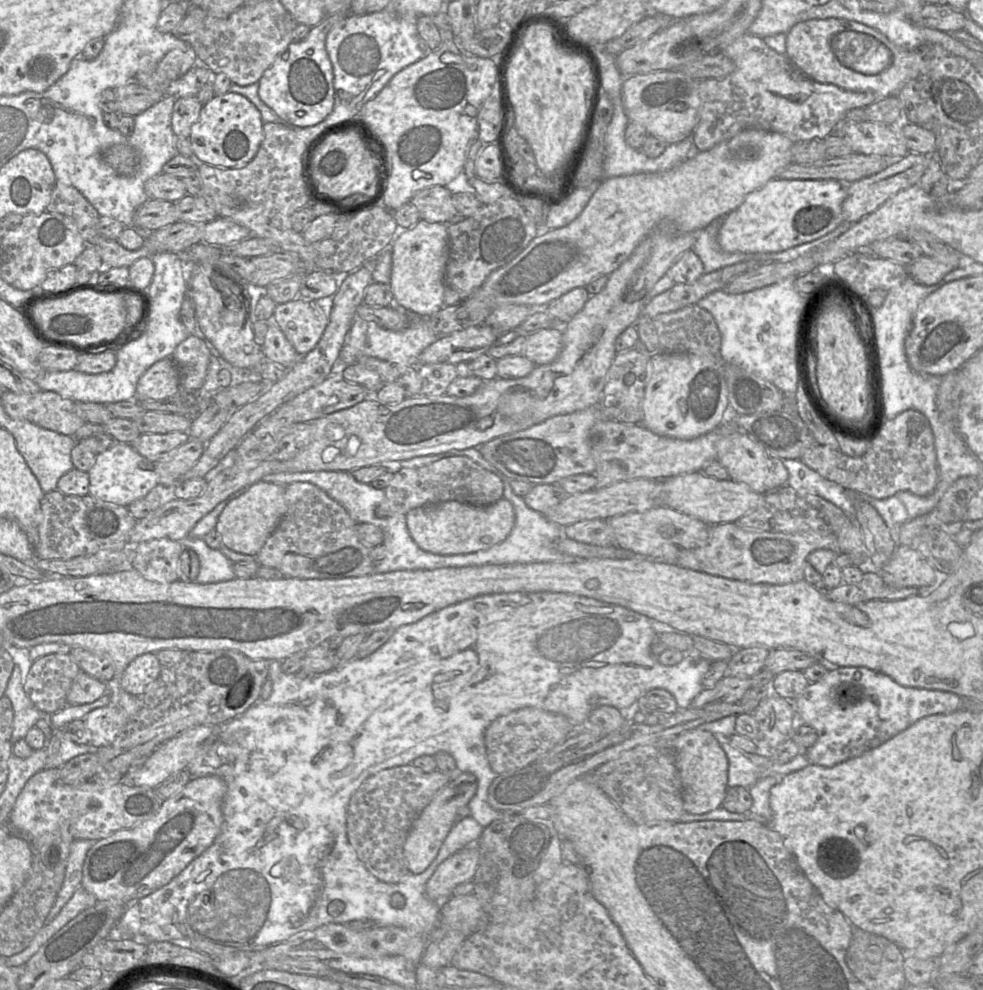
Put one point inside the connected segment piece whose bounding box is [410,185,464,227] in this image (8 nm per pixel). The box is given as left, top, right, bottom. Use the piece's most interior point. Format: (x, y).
(435, 204)

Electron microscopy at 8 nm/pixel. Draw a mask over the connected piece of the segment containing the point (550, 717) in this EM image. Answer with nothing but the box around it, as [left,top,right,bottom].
[485,707,584,775]

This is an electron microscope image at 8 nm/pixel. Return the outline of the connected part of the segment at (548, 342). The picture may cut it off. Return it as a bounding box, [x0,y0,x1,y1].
[523,327,562,365]

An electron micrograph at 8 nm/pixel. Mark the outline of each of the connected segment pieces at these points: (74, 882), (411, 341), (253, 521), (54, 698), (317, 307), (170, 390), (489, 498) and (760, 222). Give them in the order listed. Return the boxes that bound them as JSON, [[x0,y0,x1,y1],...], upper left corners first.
[[45,839,95,924],[338,315,439,369],[216,480,287,557],[24,654,81,714],[272,297,329,356],[135,359,180,400],[377,456,503,518],[718,179,846,253]]

